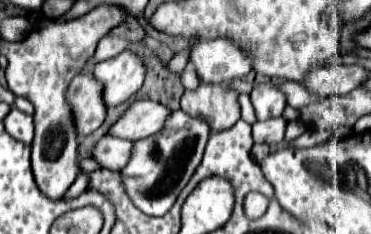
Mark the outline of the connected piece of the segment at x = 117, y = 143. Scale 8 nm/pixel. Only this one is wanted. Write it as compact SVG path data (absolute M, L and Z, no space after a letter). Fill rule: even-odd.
M101 137L97 141L97 145L93 147L93 159L97 161L99 167L103 169L111 169L111 171L119 171L131 155L131 141L125 139L117 139L117 137Z

